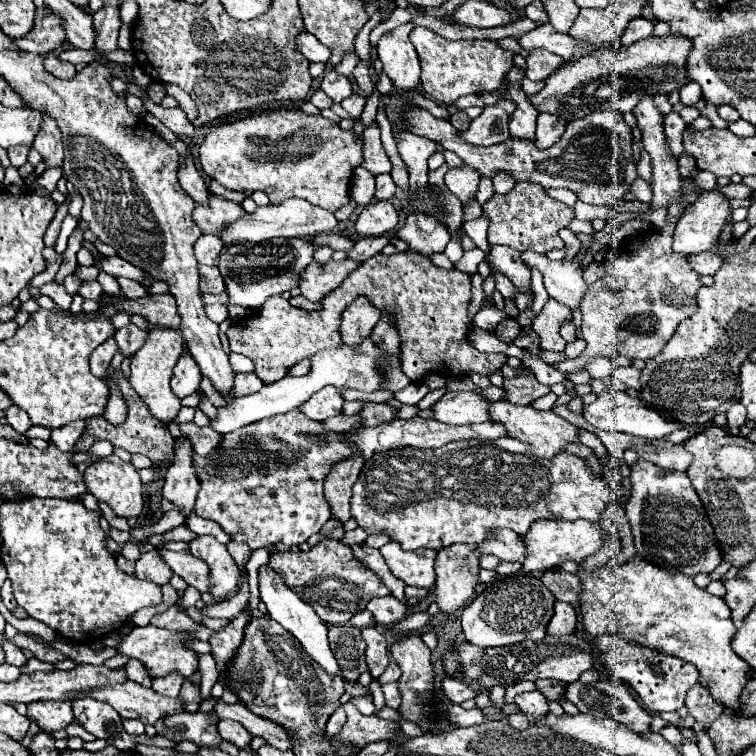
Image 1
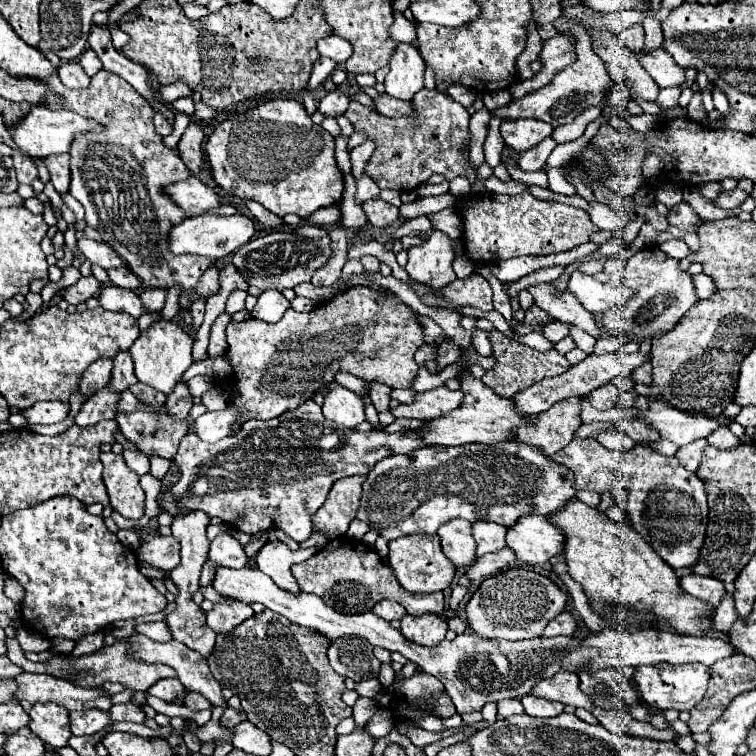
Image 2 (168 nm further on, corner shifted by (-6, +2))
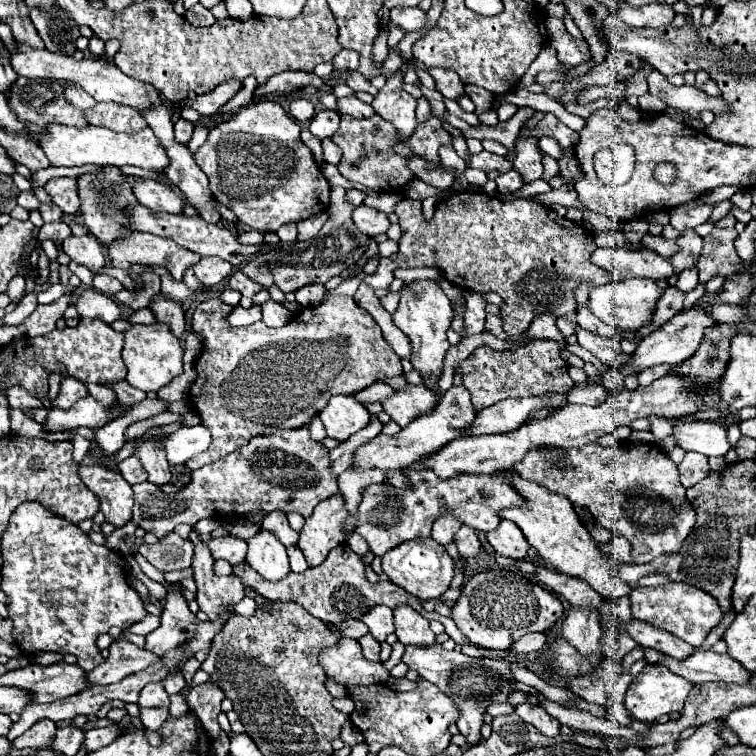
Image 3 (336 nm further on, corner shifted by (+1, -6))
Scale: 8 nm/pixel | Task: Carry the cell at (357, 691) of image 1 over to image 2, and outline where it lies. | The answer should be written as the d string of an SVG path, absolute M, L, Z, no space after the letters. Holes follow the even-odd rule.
M269 540L259 552L257 552L257 568L267 574L279 588L289 592L299 592L299 586L295 578L291 576L291 566L307 560L313 556L317 548L299 548L297 552L289 550L279 540Z

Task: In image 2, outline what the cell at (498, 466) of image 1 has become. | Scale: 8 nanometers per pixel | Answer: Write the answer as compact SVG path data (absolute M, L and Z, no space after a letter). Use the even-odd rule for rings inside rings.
M497 442L491 446L463 444L463 446L425 446L411 454L387 456L375 464L363 482L361 506L357 518L365 522L385 540L395 540L409 534L437 534L437 528L451 518L465 518L469 522L491 520L501 526L511 526L519 516L551 514L575 498L573 472L555 464L533 446L515 442Z

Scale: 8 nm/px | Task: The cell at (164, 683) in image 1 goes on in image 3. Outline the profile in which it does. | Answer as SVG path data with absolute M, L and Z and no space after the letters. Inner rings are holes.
M158 682L156 684L148 684L140 692L138 706L140 708L166 708L166 706L170 706L170 696L166 694L164 688L158 686Z

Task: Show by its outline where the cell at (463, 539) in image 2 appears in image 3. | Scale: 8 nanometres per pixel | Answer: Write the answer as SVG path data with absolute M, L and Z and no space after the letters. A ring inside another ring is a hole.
M444 514L444 518L438 518L434 522L434 526L432 526L432 538L446 548L448 544L454 542L454 536L460 530L460 526L462 524L456 518L452 518L450 514Z

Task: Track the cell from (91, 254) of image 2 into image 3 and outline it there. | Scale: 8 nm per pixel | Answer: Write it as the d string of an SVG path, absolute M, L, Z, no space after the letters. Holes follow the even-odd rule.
M90 234L82 238L76 238L76 236L66 238L62 242L62 250L70 256L70 260L86 266L94 274L100 274L100 270L104 268L104 252L102 252L104 248Z

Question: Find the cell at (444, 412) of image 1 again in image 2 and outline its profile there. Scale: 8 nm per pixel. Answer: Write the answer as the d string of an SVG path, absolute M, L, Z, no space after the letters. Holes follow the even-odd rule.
M445 386L415 394L413 402L409 404L399 404L393 412L397 418L417 418L417 420L435 420L445 412L455 410L463 402L463 392L461 390L449 390Z

